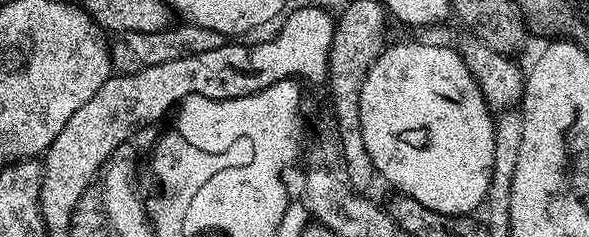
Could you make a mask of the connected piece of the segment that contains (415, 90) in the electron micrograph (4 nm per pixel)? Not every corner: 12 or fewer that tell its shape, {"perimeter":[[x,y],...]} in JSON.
{"perimeter":[[386,45],[374,171],[436,214],[487,192],[495,118],[458,51]]}

